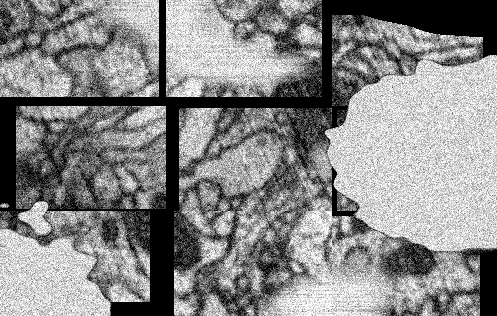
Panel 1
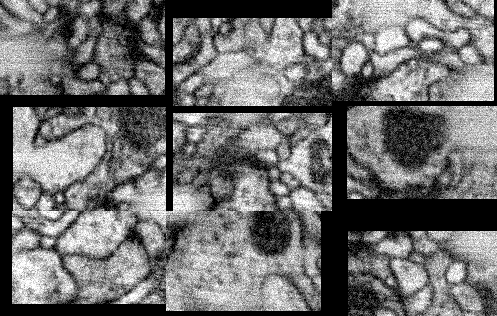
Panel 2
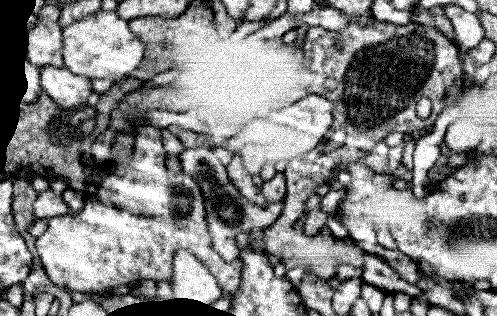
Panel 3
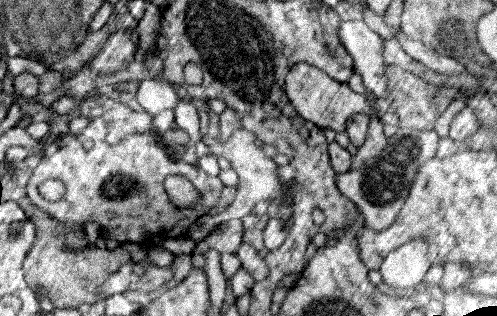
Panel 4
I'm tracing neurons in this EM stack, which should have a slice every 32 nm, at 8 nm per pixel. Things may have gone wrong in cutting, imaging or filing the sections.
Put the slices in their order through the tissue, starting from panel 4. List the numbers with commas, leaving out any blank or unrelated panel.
4, 1, 3, 2

